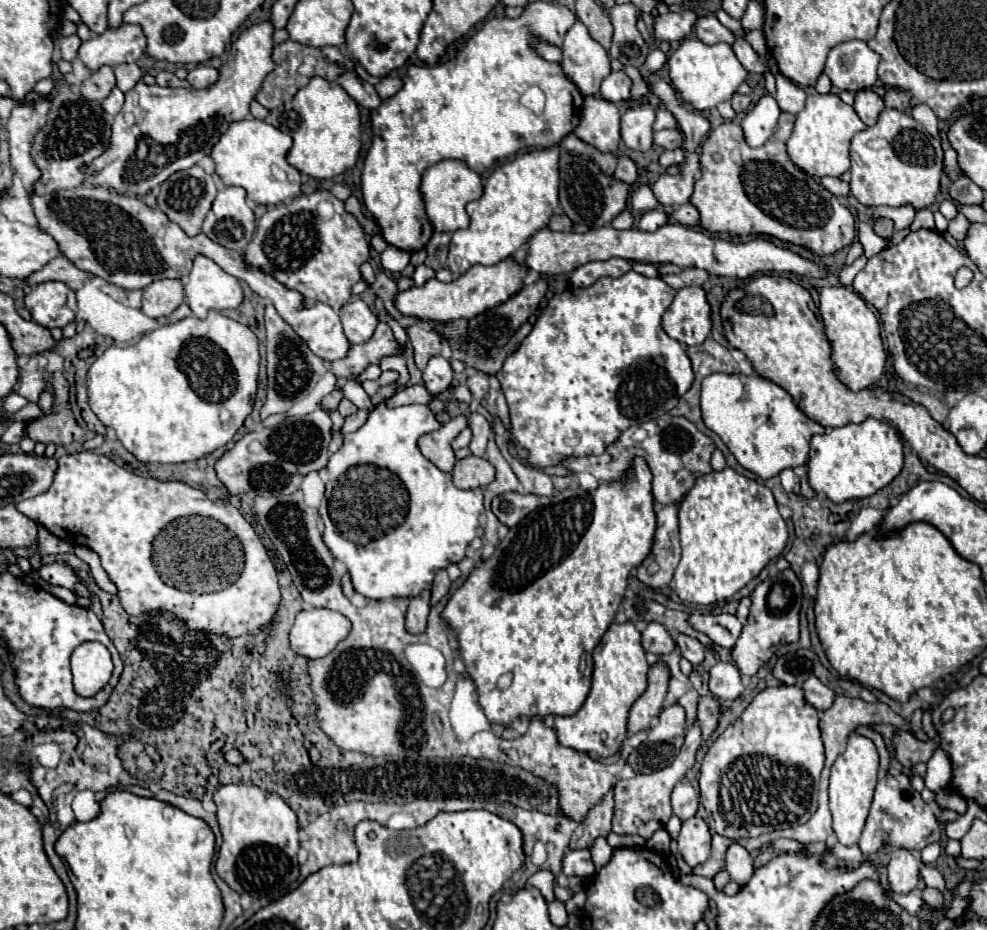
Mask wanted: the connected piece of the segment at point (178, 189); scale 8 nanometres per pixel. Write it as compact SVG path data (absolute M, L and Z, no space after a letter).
M191 166L187 170L175 172L161 184L159 196L157 196L157 206L163 214L167 214L167 218L171 222L179 224L187 236L197 236L201 232L203 218L207 216L211 202L215 200L215 194L217 194L217 188L215 188L213 176L203 172L203 168L199 168L199 166Z

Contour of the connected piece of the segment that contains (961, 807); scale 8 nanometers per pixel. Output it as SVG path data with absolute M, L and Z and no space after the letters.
M939 790L939 792L935 792L935 804L939 806L939 808L947 808L947 810L955 810L955 812L965 812L967 810L967 804L965 804L965 798L963 796L959 796L957 792L953 792L953 790Z

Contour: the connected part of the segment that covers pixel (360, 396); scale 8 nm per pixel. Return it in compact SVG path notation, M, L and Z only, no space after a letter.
M355 376L347 380L347 384L341 388L341 392L343 392L343 396L345 396L345 398L349 398L357 408L369 410L369 408L373 406L373 404L371 404L371 400L369 400L369 396L365 394L363 386L361 386L359 382L355 382Z

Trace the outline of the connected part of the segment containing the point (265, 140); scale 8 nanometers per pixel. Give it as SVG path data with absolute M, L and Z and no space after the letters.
M245 118L229 124L229 130L213 146L211 158L215 162L215 174L223 180L225 186L241 186L245 188L247 198L255 204L275 206L299 194L301 176L285 160L289 148L291 138L287 134L273 128L265 120Z

